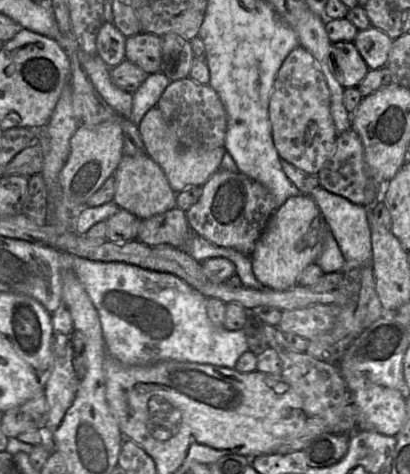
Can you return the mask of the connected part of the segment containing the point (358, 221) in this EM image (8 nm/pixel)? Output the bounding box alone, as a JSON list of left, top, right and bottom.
[309,186,372,268]

